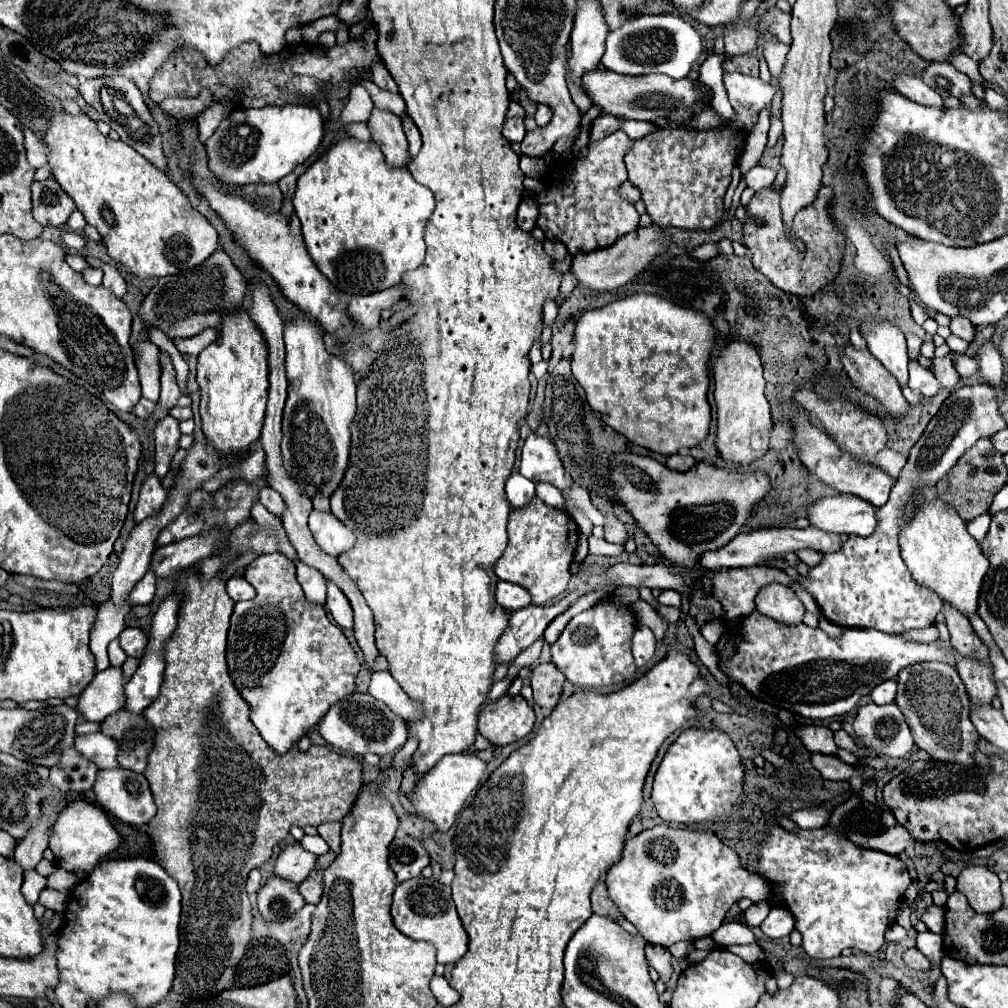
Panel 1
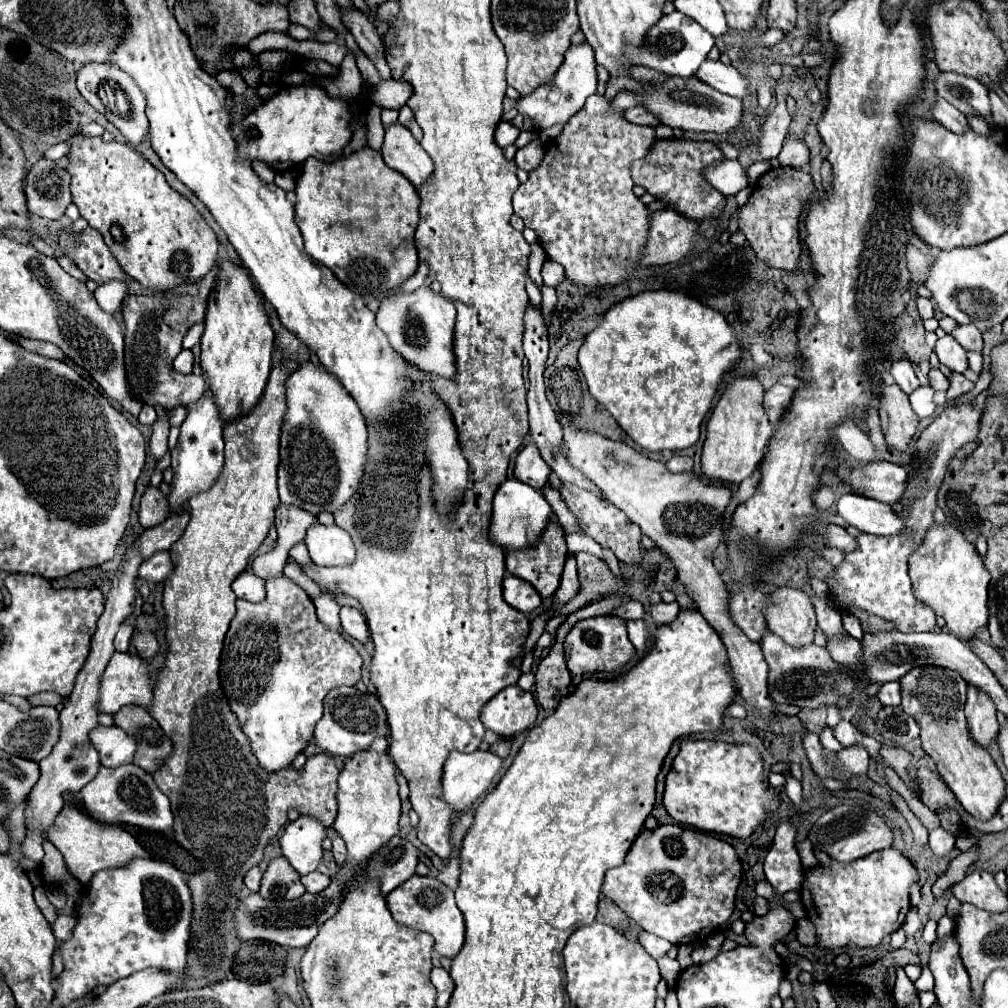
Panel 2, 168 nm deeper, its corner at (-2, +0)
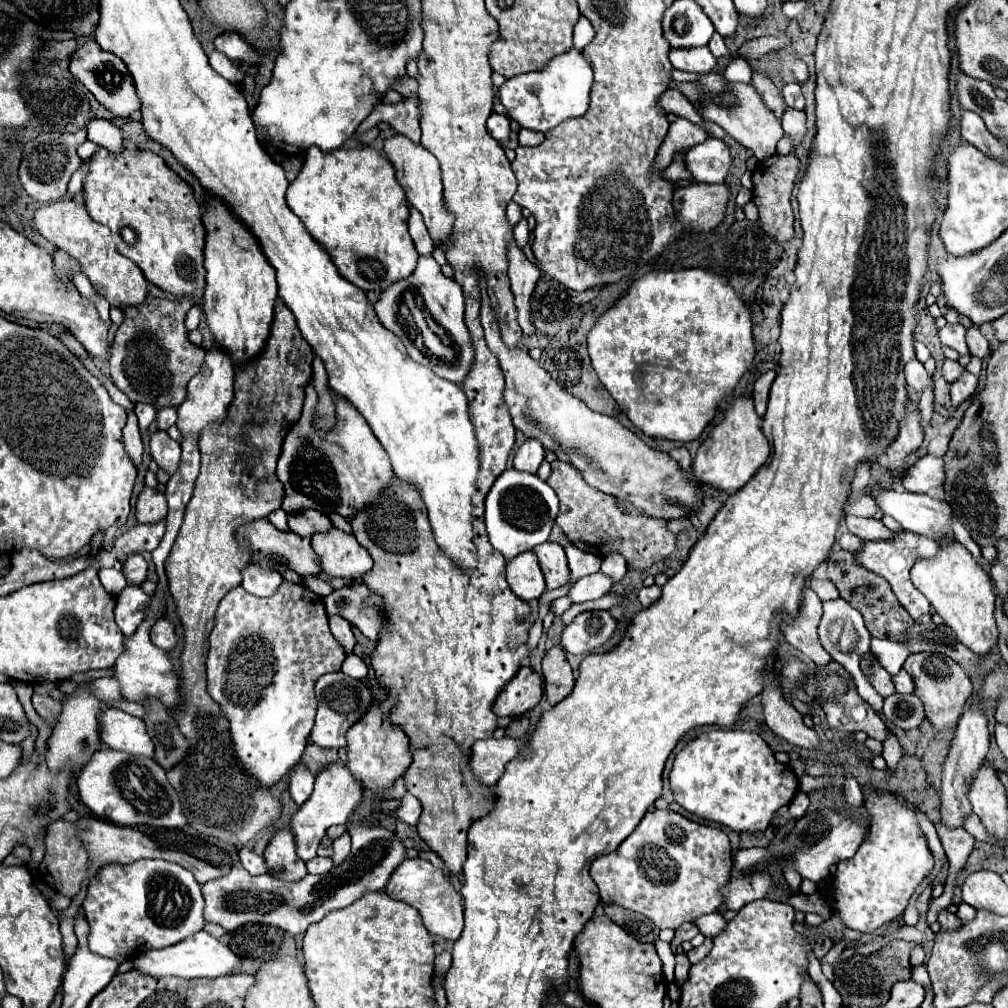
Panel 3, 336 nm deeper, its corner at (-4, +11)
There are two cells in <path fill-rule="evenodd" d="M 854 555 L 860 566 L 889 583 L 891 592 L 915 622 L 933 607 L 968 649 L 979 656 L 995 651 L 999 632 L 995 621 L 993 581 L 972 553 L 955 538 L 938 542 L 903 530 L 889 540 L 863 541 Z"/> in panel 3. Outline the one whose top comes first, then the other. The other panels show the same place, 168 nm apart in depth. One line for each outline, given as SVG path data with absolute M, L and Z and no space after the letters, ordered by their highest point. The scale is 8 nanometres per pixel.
M903 530L896 532L895 537L891 537L889 540L863 541L863 545L861 545L859 551L854 552L854 555L856 555L860 566L871 573L875 573L875 575L879 575L889 583L891 592L894 592L900 605L906 609L911 619L919 622L923 615L929 613L931 606L928 599L912 584L909 574L916 560L934 556L938 551L938 546L939 542L931 540L930 537Z
M955 538L940 541L936 554L916 560L909 576L930 606L936 609L943 623L954 630L960 643L979 656L995 651L999 632L995 621L993 581L962 543Z

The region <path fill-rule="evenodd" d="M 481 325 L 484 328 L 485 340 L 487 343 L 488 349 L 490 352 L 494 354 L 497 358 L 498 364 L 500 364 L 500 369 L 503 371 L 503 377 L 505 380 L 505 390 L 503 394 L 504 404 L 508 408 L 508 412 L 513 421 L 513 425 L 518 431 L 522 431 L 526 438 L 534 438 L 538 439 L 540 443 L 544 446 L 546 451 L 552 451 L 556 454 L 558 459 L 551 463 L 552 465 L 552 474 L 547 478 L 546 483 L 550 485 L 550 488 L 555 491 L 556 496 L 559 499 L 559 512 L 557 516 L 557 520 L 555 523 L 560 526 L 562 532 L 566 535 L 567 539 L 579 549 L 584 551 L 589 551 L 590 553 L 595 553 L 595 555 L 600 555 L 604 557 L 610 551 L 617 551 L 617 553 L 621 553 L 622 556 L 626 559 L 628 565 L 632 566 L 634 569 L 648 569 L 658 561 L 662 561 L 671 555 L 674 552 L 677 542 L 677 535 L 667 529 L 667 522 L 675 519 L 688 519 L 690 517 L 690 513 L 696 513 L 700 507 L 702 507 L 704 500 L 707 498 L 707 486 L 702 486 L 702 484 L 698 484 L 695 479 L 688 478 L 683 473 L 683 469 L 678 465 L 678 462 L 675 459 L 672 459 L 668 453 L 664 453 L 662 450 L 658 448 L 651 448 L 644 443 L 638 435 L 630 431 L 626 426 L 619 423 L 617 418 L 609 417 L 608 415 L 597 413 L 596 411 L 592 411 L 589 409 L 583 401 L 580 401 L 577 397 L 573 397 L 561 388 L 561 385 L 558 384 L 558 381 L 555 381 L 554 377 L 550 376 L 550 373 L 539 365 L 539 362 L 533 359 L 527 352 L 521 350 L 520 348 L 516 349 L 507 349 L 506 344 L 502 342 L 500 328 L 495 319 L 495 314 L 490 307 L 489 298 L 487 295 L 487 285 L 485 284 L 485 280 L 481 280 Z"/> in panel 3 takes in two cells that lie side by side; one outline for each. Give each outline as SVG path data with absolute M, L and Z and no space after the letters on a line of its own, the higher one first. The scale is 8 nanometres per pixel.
M481 280L480 286L481 325L487 347L503 371L504 404L516 430L522 431L526 438L538 439L546 451L556 454L557 460L573 465L591 488L629 502L649 517L668 522L688 519L691 512L696 513L707 498L708 487L686 477L668 453L648 446L617 418L592 411L583 401L570 395L527 352L520 348L507 349L490 307L485 280Z
M553 461L552 474L546 483L559 499L559 512L555 523L567 539L579 549L604 557L610 551L621 553L634 569L648 569L674 552L677 535L667 529L664 519L649 517L629 502L593 489L583 481L581 473L564 461Z

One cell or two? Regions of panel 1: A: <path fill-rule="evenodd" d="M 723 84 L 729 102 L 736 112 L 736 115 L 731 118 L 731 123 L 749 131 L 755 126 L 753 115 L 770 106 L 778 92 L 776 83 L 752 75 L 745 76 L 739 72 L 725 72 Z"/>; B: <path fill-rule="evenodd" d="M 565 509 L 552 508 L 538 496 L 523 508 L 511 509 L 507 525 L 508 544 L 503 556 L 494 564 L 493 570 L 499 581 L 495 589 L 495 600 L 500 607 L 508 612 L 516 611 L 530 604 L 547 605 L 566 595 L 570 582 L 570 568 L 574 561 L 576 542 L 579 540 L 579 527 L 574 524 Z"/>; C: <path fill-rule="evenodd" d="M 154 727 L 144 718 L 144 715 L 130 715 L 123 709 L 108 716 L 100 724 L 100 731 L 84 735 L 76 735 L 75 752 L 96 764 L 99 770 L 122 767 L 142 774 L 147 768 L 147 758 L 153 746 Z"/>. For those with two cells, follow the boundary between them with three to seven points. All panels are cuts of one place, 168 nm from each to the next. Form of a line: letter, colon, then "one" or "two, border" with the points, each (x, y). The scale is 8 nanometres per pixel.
A: one
B: two, border (499, 580), (511, 581), (520, 585), (529, 594), (533, 603)
C: two, border (99, 731), (109, 735), (116, 742), (118, 747), (116, 759), (119, 766)

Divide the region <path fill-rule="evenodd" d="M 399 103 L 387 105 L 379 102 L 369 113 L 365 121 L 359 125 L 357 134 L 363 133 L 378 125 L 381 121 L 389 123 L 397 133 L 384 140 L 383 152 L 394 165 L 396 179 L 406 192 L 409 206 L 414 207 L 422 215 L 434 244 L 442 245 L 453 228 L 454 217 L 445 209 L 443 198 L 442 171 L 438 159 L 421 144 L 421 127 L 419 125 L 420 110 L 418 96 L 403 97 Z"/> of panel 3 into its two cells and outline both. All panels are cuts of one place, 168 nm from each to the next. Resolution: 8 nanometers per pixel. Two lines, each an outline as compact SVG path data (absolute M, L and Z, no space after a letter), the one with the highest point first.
M418 96L403 97L399 103L387 105L379 102L359 125L357 134L378 125L381 121L389 123L397 133L406 135L413 143L421 144L420 110Z
M396 133L390 139L384 140L383 152L394 165L396 179L406 192L409 206L414 207L422 215L434 244L442 245L446 237L449 237L453 228L454 217L445 209L443 198L442 171L438 159L424 148L422 144L413 143L409 137Z

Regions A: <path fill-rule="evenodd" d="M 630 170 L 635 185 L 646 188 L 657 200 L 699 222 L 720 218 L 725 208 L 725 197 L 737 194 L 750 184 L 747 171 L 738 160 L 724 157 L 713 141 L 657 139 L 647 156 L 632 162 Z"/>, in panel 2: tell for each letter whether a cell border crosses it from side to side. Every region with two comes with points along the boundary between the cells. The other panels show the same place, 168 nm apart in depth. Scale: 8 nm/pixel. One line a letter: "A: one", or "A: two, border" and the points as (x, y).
A: two, border (724, 158), (715, 164), (707, 166), (702, 171), (702, 176), (724, 197)

